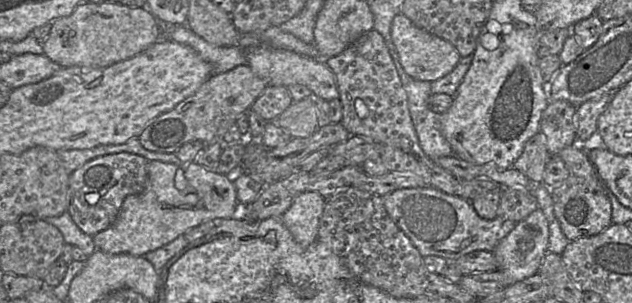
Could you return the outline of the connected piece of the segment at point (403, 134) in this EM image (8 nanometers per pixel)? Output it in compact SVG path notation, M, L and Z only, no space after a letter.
M372 29L325 64L336 77L342 105L341 124L351 135L369 137L380 145L380 158L388 172L411 172L434 187L455 195L459 180L432 161L420 146L408 109L407 93L382 35Z

